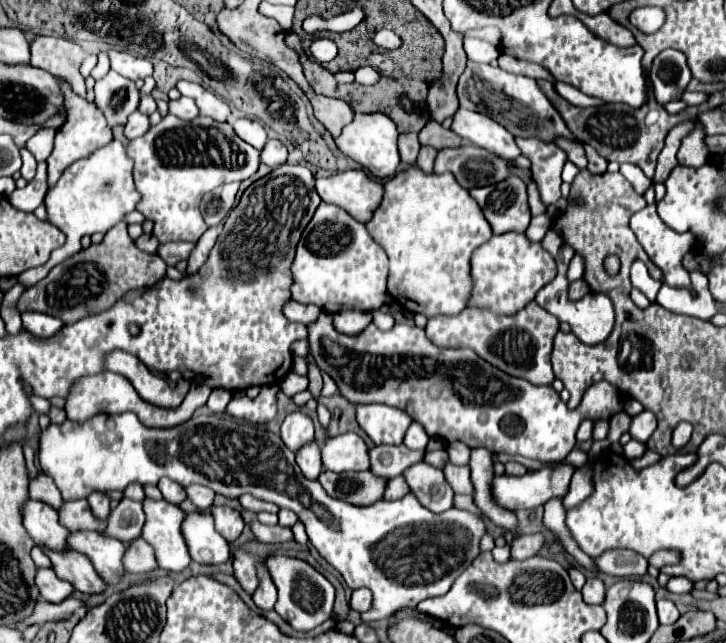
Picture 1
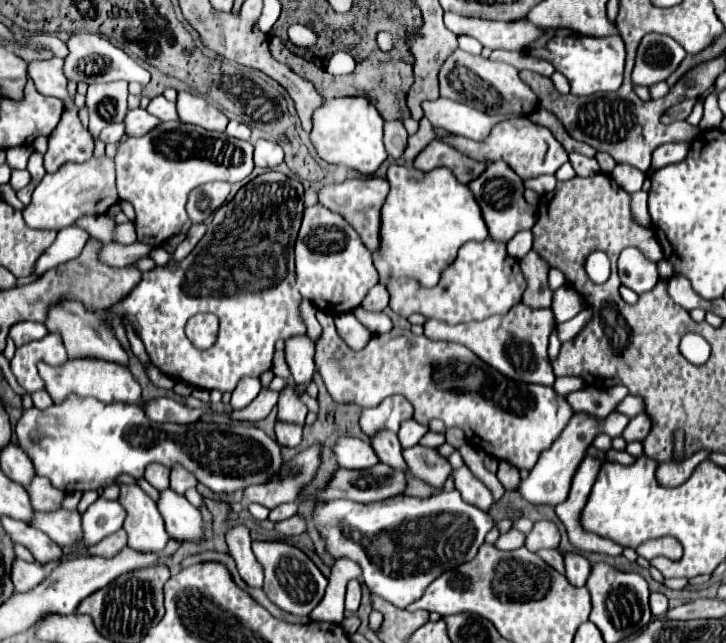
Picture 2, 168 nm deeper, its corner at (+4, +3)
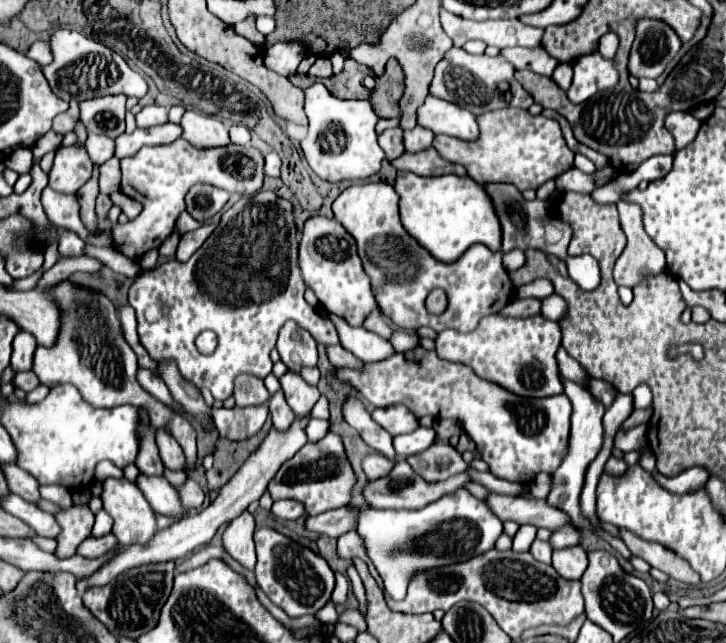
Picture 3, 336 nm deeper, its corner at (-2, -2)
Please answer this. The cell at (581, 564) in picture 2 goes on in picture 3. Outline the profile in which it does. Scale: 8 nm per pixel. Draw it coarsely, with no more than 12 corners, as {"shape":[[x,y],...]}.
{"shape":[[579,545],[553,549],[551,565],[565,579],[581,579],[587,553]]}

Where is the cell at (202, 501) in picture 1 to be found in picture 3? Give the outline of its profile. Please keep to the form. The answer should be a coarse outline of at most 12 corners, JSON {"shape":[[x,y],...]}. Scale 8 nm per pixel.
{"shape":[[155,431],[159,455],[169,469],[183,469],[183,451],[171,433]]}

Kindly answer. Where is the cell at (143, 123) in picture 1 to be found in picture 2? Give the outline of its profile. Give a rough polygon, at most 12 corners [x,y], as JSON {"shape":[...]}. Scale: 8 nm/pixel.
{"shape":[[123,122],[107,126],[101,132],[105,144],[119,142],[125,136]]}

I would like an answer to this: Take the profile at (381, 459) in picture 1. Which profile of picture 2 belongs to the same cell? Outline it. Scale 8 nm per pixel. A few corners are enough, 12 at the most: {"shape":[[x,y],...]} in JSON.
{"shape":[[425,446],[403,450],[411,474],[439,490],[451,464]]}

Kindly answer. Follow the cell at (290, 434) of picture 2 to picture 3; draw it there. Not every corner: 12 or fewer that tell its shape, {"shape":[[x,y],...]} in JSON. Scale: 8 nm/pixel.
{"shape":[[283,391],[267,401],[275,429],[287,429],[295,413]]}

